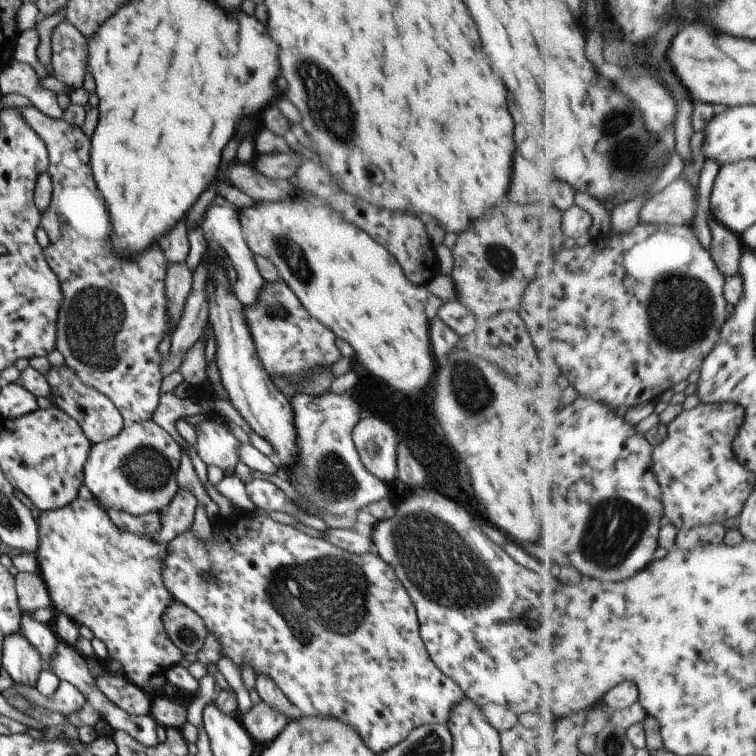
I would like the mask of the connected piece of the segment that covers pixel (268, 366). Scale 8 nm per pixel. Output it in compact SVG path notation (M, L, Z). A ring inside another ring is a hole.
M282 280L266 282L258 294L257 302L254 305L243 306L243 314L254 342L256 355L270 379L286 378L292 386L297 386L298 383L311 378L313 371L330 369L342 357L335 342L337 337L308 314L294 292Z

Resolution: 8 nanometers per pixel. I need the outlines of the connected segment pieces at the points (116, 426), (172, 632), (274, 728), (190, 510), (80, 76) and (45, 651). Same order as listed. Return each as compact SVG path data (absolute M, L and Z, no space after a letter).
M66 364L52 367L45 375L45 380L50 388L48 400L78 422L91 444L115 438L126 425L118 408L102 392L84 384Z
M174 601L161 617L166 635L183 654L197 654L208 636L202 618L189 607Z
M263 701L244 716L239 716L246 733L260 744L272 743L287 726L288 720Z
M179 488L170 505L162 512L161 526L152 540L168 545L176 536L188 531L193 526L197 506L194 494L186 488Z
M69 21L58 24L52 32L52 77L80 89L88 67L87 40Z
M32 613L21 615L21 632L30 645L35 647L41 659L42 670L50 669L55 653L57 652L58 636L48 624L41 624L31 618Z

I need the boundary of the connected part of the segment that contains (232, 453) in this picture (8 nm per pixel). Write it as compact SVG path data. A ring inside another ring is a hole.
M212 412L212 414L206 415L206 420L197 426L192 426L194 431L196 431L196 444L194 448L198 453L198 457L206 464L208 467L218 467L228 473L229 471L234 471L236 465L239 463L238 455L238 440L236 440L228 430L227 427L221 427L221 415Z

